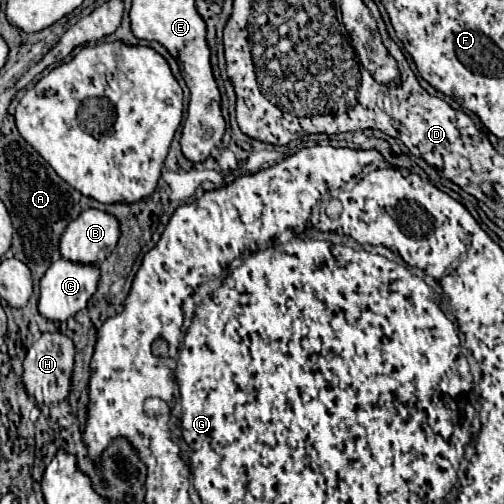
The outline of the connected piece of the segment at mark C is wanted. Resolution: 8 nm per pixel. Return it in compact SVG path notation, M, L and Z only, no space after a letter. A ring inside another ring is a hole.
M59 259L41 277L41 297L39 297L41 315L51 321L59 321L59 323L67 321L77 311L85 309L87 301L91 299L91 295L97 289L97 281L99 281L99 267L97 265L73 263L67 259Z

